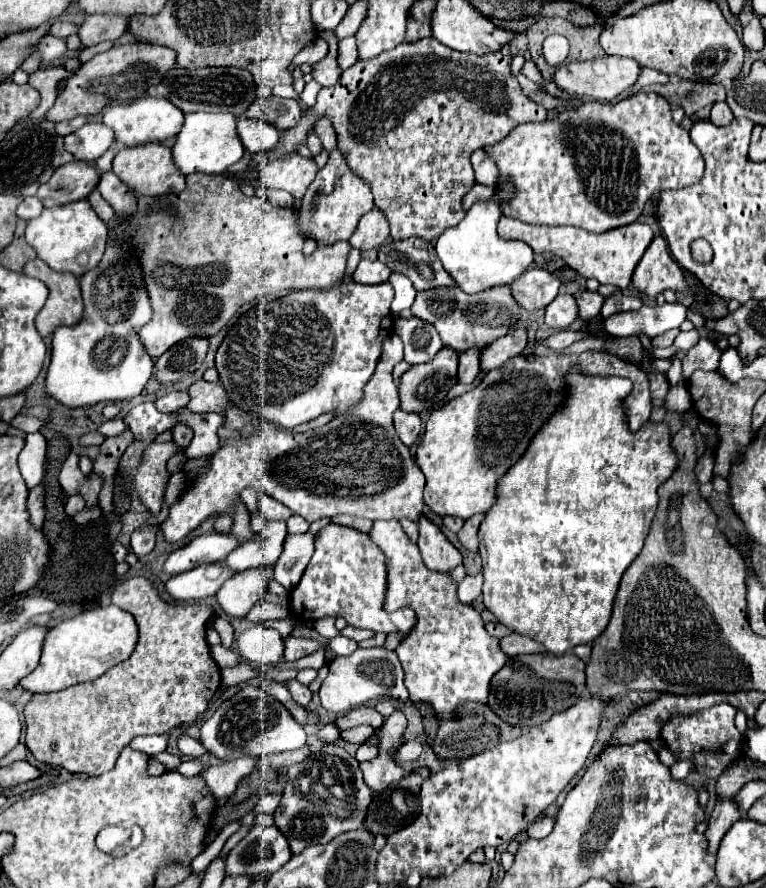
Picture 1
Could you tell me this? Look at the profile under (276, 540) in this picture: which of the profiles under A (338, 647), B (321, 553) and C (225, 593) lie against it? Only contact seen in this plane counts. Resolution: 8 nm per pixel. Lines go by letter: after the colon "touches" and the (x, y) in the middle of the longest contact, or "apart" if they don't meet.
A: apart
B: apart
C: touches (251, 568)

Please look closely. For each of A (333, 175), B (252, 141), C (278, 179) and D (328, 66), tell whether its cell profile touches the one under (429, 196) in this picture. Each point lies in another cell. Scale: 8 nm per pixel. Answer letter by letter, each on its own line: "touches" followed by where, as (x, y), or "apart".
A: touches (358, 175)
B: touches (276, 144)
C: touches (281, 157)
D: touches (335, 83)

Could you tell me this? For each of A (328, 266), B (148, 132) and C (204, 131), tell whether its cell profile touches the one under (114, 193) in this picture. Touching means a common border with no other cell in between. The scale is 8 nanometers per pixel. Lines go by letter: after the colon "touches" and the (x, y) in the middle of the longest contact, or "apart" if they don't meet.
A: touches (135, 206)
B: apart
C: apart

